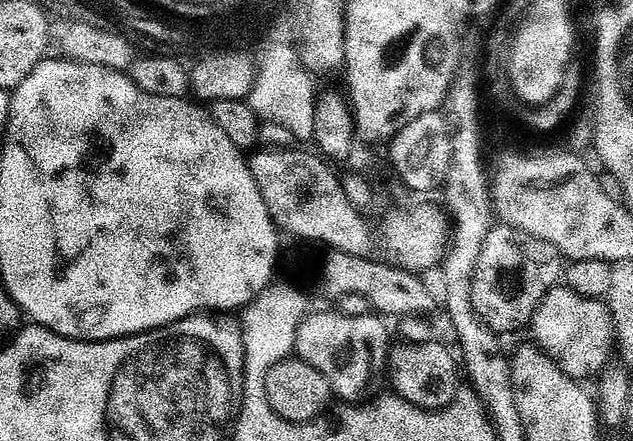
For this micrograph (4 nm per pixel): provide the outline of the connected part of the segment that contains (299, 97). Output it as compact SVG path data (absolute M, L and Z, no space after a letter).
M277 44L272 47L273 51L265 58L265 63L261 62L254 80L253 91L248 96L248 104L255 111L262 123L274 122L277 126L282 126L293 138L298 138L298 143L305 144L312 139L315 132L315 108L318 95L313 92L314 75L305 69L300 57L297 55L297 47L286 44Z

